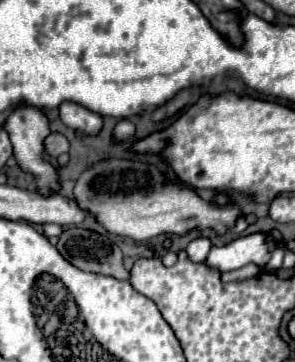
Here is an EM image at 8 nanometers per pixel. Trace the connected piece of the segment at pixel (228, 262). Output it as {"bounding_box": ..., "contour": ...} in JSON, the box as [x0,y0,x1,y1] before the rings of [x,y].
{"bounding_box":[207,233,277,273],"contour":[[[253,233],[249,237],[235,239],[229,245],[213,247],[207,263],[209,263],[209,267],[219,269],[221,273],[239,269],[247,263],[265,265],[269,261],[271,253],[277,249],[277,241],[275,241],[275,245],[267,245],[267,241],[271,241],[271,235]]]}

